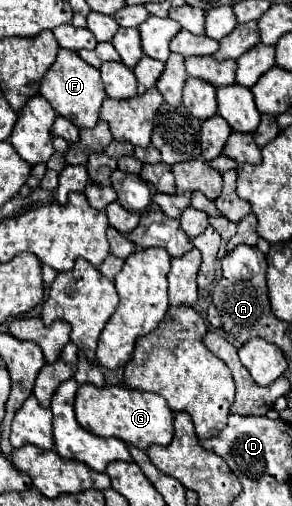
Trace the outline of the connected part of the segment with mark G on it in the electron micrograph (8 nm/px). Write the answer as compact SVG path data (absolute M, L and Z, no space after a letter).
M81 384L75 398L75 416L87 432L97 436L113 436L141 450L147 450L153 444L167 446L173 440L173 412L165 398L141 390L121 386L97 388L91 384Z

